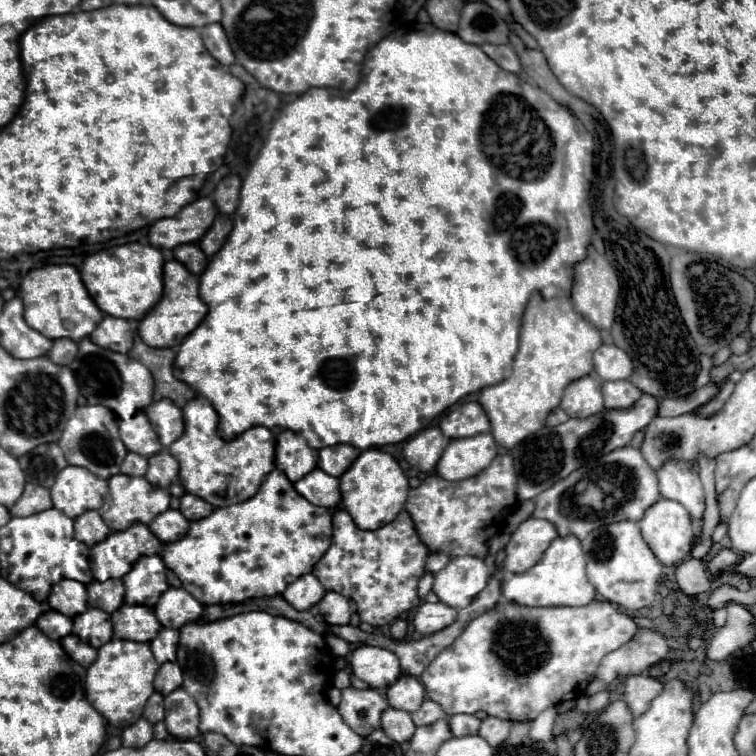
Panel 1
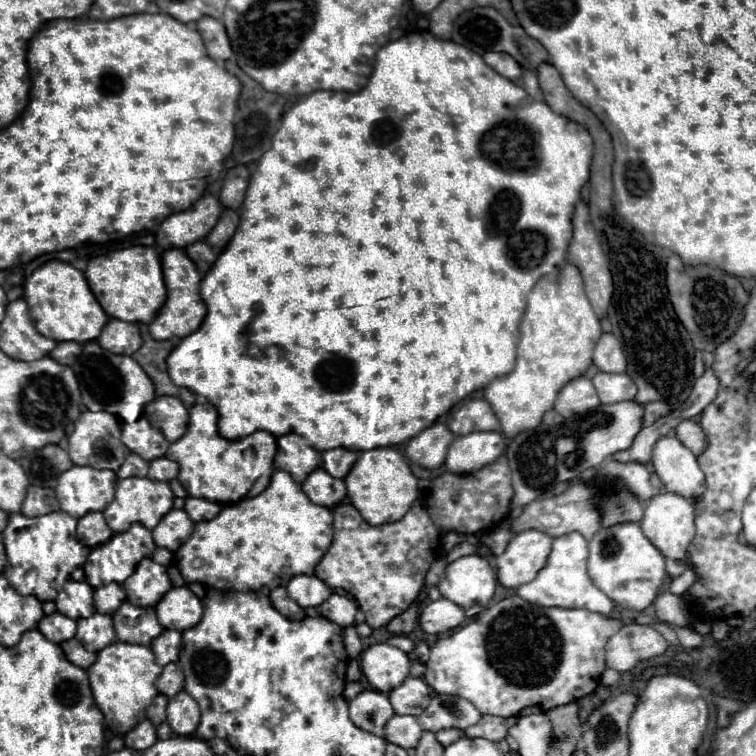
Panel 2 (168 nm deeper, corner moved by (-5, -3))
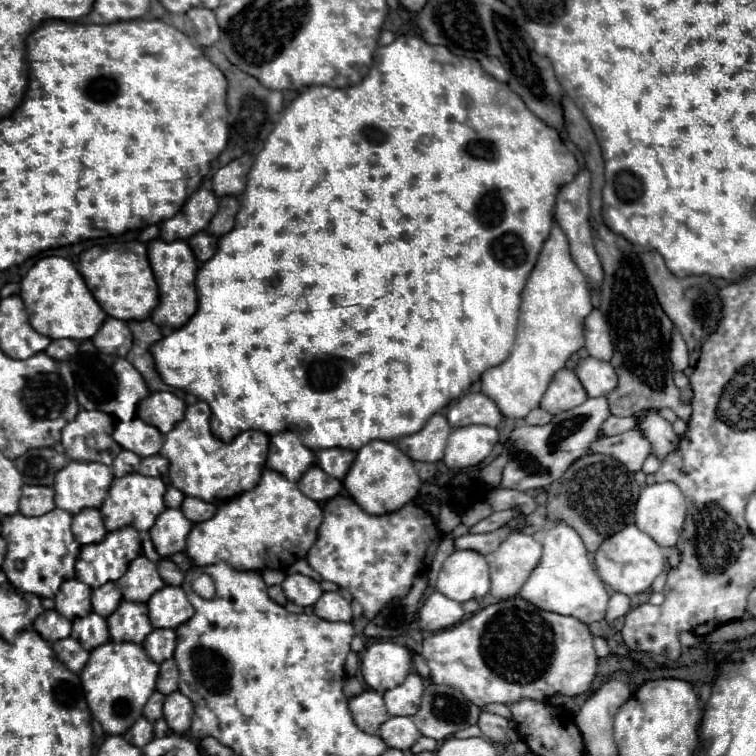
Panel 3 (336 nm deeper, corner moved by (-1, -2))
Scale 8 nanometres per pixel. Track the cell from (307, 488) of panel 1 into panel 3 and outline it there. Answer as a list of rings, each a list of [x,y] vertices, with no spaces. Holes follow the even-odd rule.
[[[311,466],[307,470],[307,474],[303,474],[303,478],[299,480],[299,490],[303,490],[303,494],[307,494],[307,498],[315,500],[315,502],[327,502],[333,496],[337,496],[341,492],[341,482],[337,478],[331,478],[327,474],[323,474],[323,470],[319,470],[319,466]]]

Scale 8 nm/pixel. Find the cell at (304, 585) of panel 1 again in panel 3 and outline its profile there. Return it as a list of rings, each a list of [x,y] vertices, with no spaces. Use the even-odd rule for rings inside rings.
[[[289,574],[281,586],[287,600],[295,602],[297,606],[313,606],[323,594],[321,586],[313,578],[303,574]]]

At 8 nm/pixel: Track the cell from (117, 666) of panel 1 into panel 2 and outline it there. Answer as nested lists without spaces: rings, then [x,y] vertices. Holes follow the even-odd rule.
[[[117,641],[97,653],[97,661],[87,669],[87,675],[93,699],[97,707],[103,711],[109,729],[123,735],[145,719],[145,709],[159,693],[155,681],[161,675],[161,671],[163,667],[155,661],[155,655],[147,645],[131,645]]]

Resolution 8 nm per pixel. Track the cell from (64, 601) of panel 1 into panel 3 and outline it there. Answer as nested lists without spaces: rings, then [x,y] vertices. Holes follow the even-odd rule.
[[[77,578],[63,582],[55,596],[55,610],[69,620],[87,616],[91,612],[91,588]]]

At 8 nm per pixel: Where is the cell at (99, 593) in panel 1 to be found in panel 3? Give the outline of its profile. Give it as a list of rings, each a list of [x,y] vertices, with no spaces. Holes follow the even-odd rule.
[[[107,582],[99,588],[95,588],[91,594],[93,612],[97,612],[99,616],[105,616],[105,618],[115,612],[119,602],[121,602],[121,590],[115,586],[115,582]]]

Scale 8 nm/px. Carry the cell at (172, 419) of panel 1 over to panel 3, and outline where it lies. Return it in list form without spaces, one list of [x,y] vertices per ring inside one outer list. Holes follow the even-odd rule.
[[[153,392],[143,402],[139,402],[137,416],[159,428],[161,434],[167,434],[173,430],[177,422],[183,420],[185,414],[185,402],[177,398],[173,392]]]

